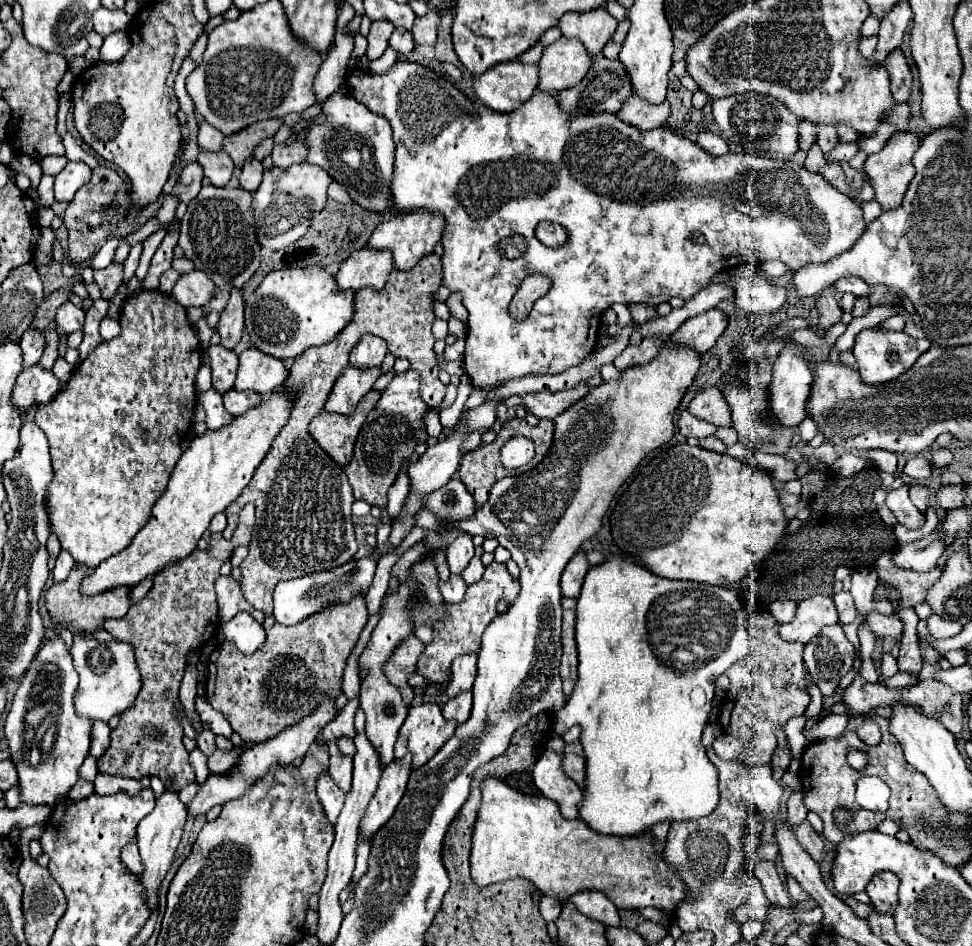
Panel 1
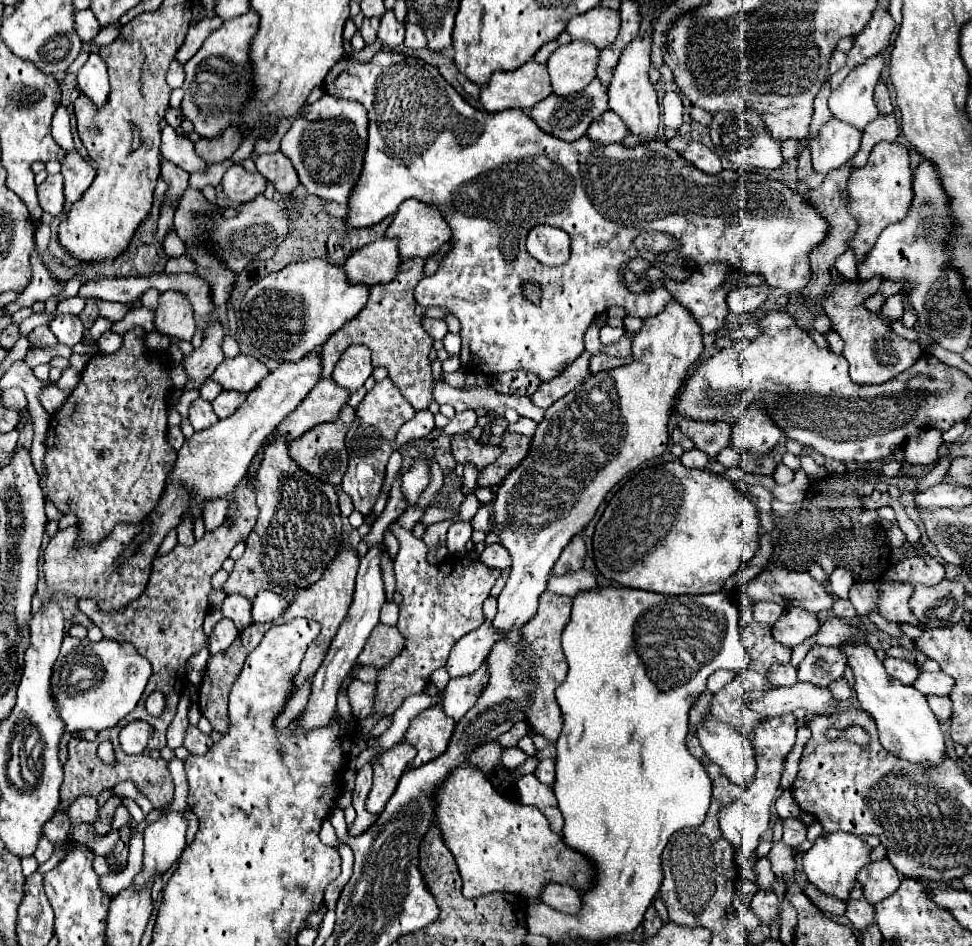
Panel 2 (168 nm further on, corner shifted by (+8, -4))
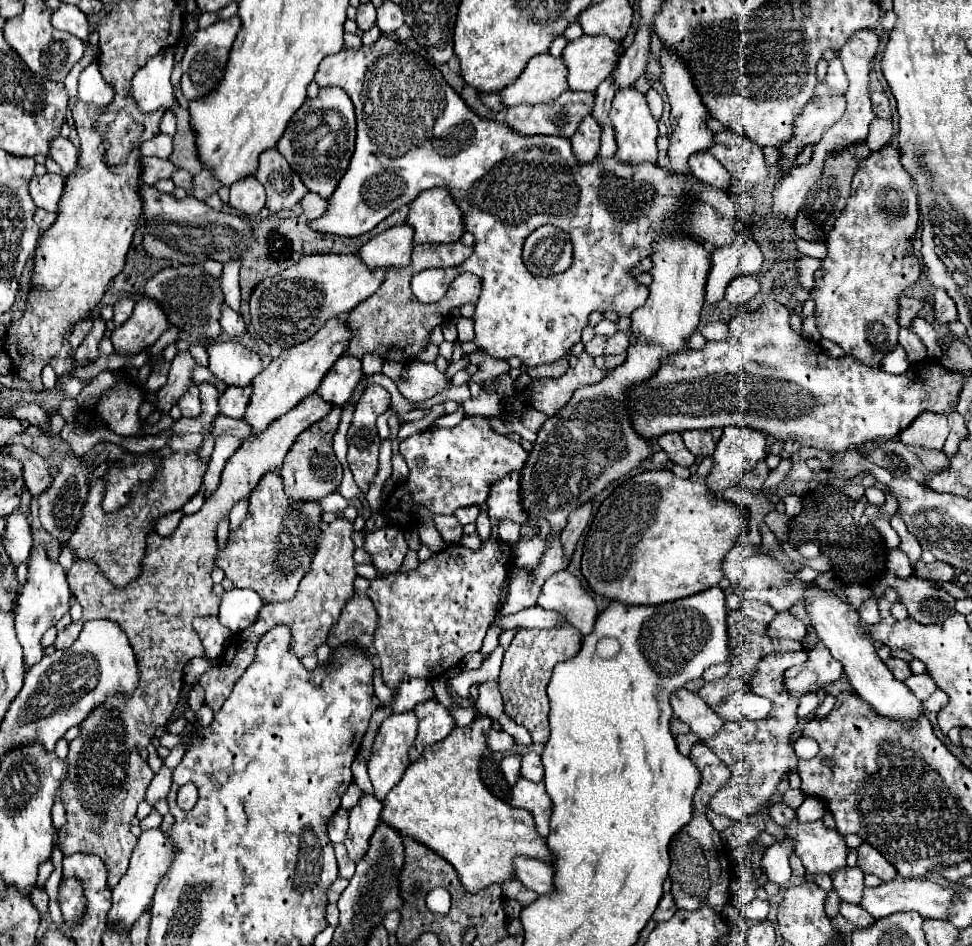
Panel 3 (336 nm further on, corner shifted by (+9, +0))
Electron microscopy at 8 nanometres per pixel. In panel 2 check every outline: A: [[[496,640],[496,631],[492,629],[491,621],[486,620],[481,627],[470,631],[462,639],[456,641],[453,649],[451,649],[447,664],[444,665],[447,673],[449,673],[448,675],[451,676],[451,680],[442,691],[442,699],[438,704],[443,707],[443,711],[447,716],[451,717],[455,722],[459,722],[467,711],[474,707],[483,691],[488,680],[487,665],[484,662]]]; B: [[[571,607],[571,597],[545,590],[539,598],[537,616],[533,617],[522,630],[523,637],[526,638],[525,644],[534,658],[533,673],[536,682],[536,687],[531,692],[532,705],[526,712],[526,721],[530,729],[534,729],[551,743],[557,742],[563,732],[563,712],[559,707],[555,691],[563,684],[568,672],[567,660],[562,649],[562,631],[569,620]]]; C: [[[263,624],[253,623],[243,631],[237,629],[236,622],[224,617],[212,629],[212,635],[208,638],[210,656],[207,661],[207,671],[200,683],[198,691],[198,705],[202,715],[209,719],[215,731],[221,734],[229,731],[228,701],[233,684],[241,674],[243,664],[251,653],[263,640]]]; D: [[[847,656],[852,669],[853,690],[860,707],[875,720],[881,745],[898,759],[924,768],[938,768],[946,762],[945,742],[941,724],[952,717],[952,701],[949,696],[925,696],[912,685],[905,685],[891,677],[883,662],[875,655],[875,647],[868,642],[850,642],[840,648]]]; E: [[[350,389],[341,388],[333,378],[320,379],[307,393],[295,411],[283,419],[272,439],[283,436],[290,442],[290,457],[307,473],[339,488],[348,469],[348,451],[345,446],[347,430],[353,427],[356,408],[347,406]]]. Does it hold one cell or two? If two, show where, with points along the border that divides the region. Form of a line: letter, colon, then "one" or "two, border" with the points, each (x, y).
A: two, border (483, 664), (469, 675), (451, 678)
B: one
C: two, border (240, 632), (226, 649), (210, 655)
D: two, border (926, 696), (926, 702), (930, 711), (940, 724)
E: two, border (346, 405), (339, 412), (335, 420), (316, 424), (290, 442)

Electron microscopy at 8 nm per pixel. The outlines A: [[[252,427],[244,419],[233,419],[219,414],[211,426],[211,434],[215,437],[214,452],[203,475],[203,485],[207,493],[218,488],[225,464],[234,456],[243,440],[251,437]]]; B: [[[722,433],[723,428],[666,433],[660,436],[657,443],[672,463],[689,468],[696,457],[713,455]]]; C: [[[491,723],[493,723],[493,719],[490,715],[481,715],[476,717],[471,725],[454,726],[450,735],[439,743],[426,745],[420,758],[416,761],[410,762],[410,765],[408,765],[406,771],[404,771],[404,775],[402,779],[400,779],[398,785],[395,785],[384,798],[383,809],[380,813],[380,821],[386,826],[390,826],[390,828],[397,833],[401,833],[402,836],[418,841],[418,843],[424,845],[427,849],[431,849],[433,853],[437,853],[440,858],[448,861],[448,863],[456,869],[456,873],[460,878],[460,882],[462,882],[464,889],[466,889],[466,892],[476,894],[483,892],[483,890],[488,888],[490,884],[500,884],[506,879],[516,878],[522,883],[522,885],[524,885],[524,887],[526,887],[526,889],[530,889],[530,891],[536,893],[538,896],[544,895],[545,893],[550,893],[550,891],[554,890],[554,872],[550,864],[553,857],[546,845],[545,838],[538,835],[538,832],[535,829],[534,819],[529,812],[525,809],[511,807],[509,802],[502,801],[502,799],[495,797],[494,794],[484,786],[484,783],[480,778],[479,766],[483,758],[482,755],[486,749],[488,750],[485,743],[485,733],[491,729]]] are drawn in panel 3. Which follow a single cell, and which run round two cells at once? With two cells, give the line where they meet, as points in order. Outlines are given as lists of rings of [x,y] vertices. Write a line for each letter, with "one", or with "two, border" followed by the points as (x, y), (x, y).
A: two, border (215, 438), (220, 433), (224, 433), (243, 439)
B: two, border (681, 434), (680, 436), (685, 448), (696, 456)
C: two, border (549, 863), (540, 858), (517, 855), (512, 860), (515, 877)

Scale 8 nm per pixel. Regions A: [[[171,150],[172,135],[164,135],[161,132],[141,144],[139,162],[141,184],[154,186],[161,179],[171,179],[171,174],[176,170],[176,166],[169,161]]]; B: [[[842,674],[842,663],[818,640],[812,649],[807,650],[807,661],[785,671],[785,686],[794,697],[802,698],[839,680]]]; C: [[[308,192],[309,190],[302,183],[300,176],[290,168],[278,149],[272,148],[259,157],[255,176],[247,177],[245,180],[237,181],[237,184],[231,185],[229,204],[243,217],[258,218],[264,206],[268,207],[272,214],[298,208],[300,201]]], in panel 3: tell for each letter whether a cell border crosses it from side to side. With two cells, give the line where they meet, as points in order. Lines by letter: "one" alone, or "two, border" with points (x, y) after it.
A: two, border (141, 158), (152, 155), (168, 159)
B: one
C: two, border (255, 176), (264, 190), (265, 205)

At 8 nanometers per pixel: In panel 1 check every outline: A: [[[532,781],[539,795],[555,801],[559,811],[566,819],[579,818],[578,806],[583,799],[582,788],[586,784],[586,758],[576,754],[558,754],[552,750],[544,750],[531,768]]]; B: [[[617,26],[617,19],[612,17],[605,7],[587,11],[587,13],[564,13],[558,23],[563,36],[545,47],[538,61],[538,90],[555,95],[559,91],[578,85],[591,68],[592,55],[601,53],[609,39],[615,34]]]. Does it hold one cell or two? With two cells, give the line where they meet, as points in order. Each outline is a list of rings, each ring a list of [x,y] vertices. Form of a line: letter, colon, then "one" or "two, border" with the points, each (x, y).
A: two, border (564, 755), (561, 761), (562, 770), (581, 788)
B: two, border (563, 36), (578, 38), (591, 56)

